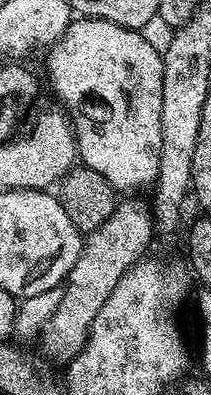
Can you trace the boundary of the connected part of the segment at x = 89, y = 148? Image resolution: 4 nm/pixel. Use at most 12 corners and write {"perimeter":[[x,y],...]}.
{"perimeter":[[76,18],[47,79],[82,166],[120,192],[161,161],[163,56]]}

